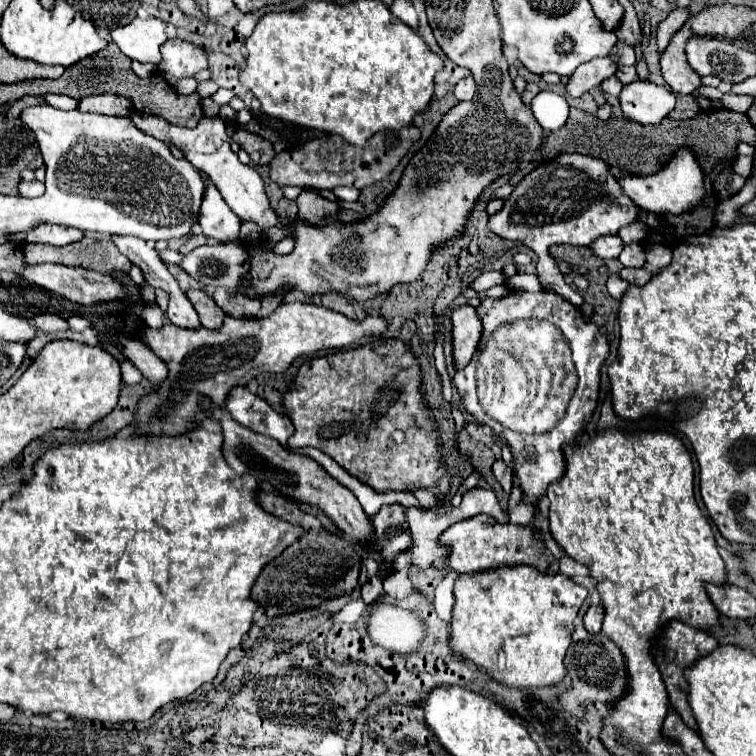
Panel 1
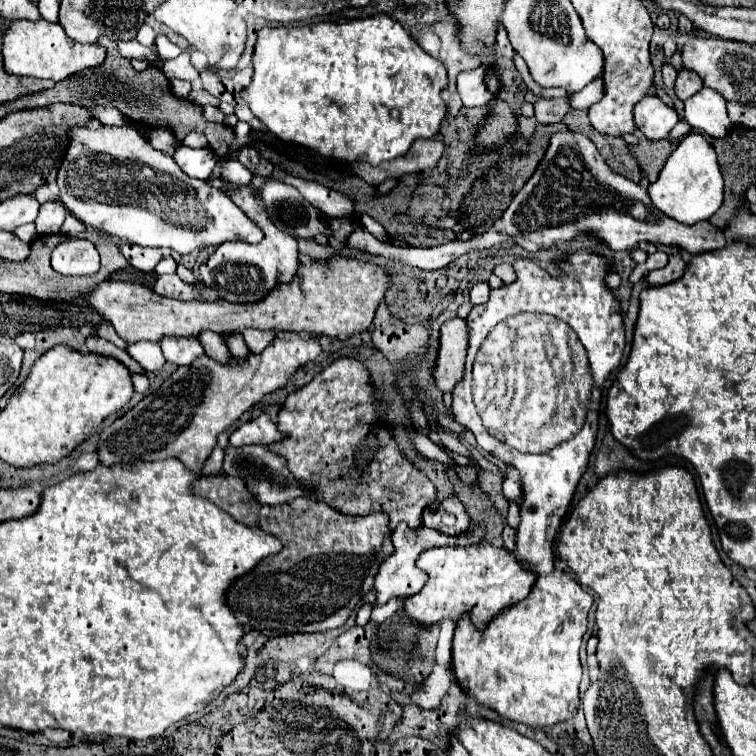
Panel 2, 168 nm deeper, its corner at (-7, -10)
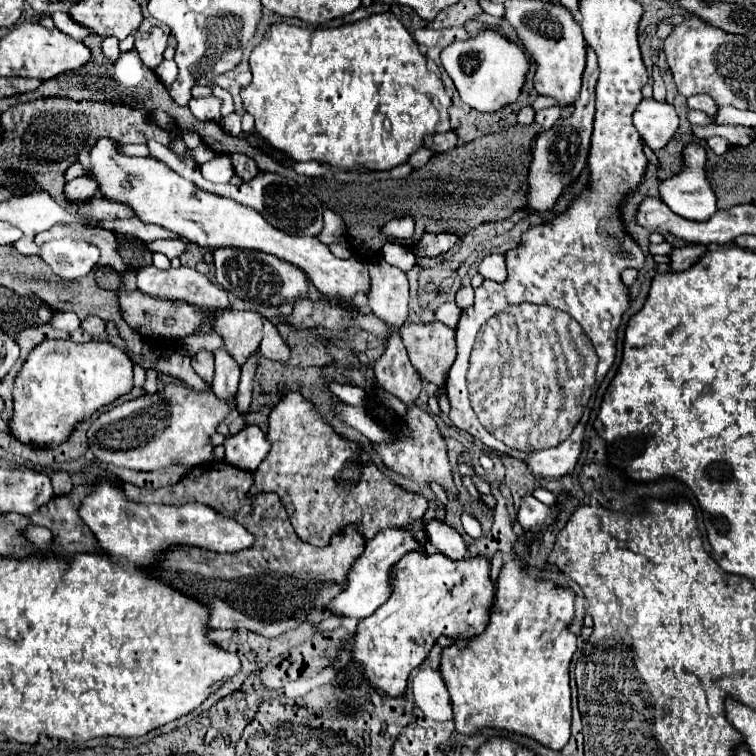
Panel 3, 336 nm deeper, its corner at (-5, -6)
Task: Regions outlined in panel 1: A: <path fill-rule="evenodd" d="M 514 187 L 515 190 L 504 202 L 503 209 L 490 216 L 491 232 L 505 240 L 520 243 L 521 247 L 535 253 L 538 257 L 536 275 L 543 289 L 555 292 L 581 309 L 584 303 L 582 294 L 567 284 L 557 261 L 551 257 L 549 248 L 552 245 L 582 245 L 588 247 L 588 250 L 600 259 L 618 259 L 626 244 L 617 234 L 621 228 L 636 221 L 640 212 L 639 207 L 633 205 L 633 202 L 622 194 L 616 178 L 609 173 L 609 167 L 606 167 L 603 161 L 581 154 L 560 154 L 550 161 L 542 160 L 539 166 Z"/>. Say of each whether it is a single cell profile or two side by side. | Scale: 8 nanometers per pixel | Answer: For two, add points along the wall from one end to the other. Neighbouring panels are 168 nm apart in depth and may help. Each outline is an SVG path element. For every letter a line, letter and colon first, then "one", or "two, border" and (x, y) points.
A: two, border (616, 235), (600, 235), (588, 246)

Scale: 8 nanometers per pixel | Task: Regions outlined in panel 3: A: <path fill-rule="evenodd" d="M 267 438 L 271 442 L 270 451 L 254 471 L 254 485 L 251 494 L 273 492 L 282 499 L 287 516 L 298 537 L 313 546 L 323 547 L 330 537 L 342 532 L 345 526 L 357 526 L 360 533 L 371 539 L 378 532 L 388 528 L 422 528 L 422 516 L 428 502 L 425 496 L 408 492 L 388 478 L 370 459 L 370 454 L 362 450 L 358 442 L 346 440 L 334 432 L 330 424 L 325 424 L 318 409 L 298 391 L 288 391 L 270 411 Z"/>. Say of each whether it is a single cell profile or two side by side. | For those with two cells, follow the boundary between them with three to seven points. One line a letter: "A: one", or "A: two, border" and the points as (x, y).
A: one

